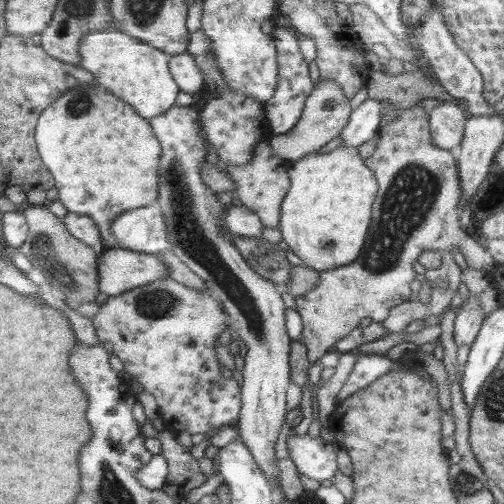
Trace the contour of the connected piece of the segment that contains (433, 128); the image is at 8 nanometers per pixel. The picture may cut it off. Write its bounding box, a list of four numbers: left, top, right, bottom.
[428,102,467,150]

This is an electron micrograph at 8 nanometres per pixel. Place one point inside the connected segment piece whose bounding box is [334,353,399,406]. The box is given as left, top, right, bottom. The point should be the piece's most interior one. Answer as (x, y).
(368, 368)

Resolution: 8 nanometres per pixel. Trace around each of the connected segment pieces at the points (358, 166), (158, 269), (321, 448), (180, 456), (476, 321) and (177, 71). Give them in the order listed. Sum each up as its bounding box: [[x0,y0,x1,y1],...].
[[279,145,379,273],[97,246,168,298],[286,435,338,480],[157,430,207,502],[454,295,484,346],[169,52,204,94]]

